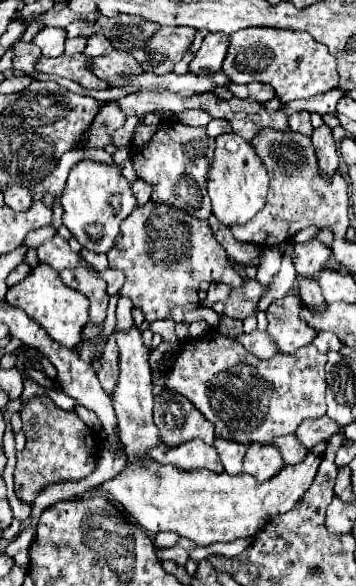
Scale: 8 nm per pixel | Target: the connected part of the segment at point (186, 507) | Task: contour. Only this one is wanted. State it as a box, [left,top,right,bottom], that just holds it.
[97,456,321,546]

